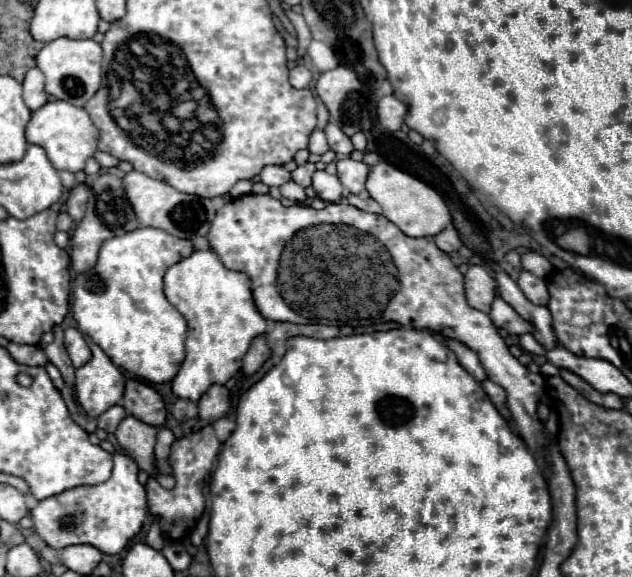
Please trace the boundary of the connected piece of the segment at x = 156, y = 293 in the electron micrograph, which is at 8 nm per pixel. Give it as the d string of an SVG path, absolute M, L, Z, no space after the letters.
M137 228L129 234L105 240L99 250L97 266L91 272L75 278L71 304L73 318L77 320L79 330L83 334L89 334L91 340L101 346L101 350L111 358L115 366L155 384L169 382L177 374L185 358L187 322L165 298L161 278L165 276L165 270L173 266L173 262L181 262L181 258L187 258L189 254L193 254L193 250L195 244L187 238L173 238L173 234L157 228Z

